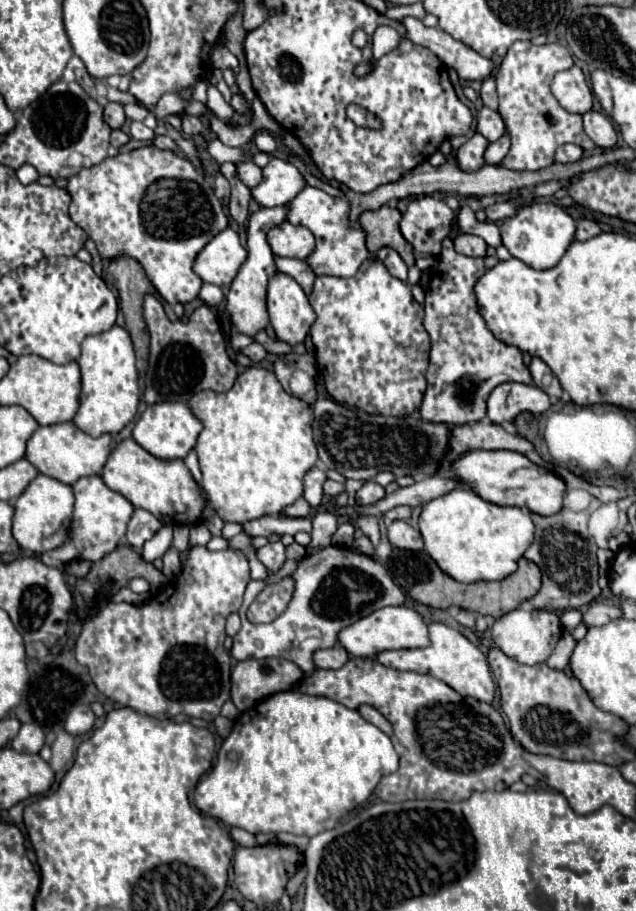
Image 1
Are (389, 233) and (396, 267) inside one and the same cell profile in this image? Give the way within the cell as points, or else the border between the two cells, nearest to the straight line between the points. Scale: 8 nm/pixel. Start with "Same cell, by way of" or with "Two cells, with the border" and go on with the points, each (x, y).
Two cells, with the border (375, 254), (380, 248), (393, 248), (409, 267)

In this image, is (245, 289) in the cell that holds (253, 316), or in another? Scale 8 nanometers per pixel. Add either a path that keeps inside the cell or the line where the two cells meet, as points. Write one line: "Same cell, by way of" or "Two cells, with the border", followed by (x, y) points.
Same cell, by way of (247, 303)

